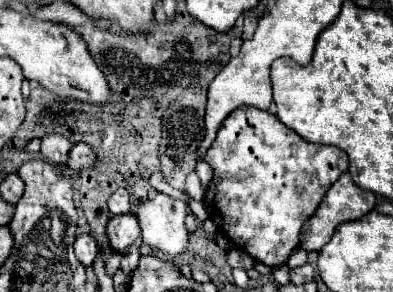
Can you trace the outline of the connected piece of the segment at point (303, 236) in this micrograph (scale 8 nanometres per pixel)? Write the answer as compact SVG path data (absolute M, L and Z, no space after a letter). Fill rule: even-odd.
M346 172L342 174L332 186L330 190L326 192L322 204L318 206L318 210L308 218L308 222L302 226L302 232L300 232L300 248L306 250L306 252L318 252L326 240L330 240L330 236L334 234L334 228L342 222L348 222L348 220L358 220L362 218L364 214L368 214L372 208L376 206L376 196L372 192L366 192L362 188L358 188L352 180L352 176Z

